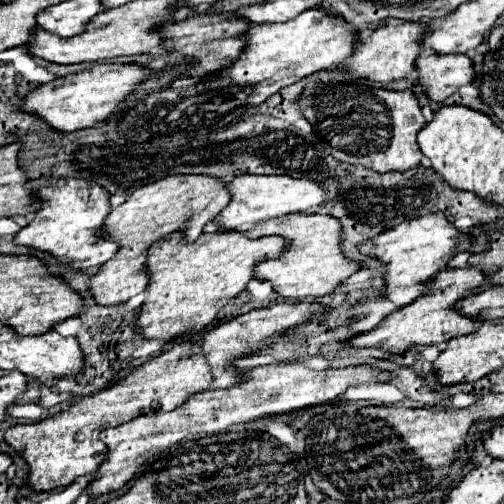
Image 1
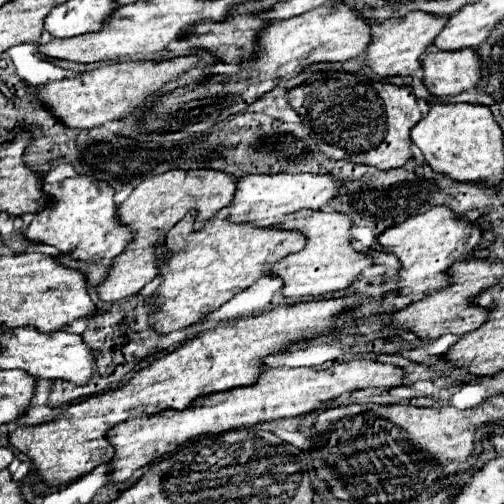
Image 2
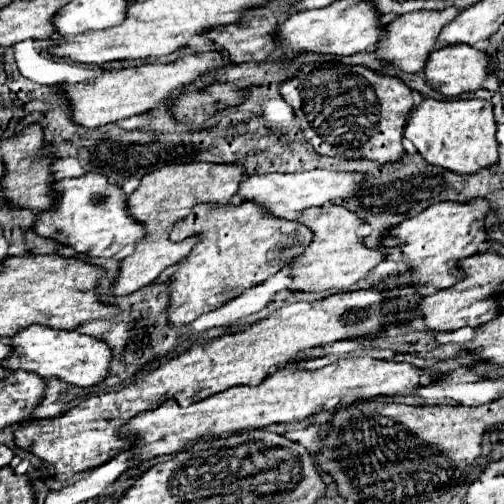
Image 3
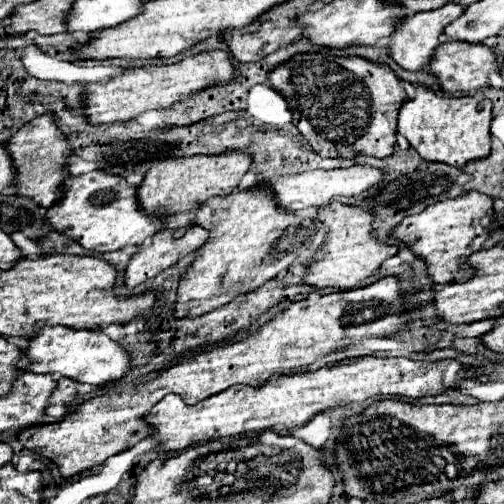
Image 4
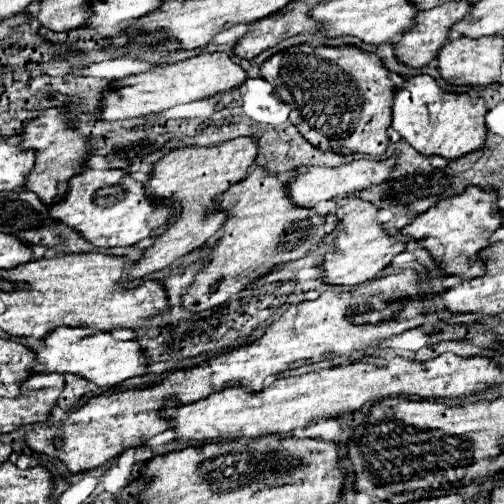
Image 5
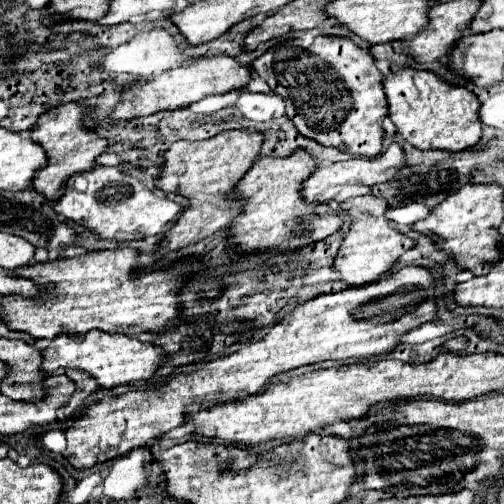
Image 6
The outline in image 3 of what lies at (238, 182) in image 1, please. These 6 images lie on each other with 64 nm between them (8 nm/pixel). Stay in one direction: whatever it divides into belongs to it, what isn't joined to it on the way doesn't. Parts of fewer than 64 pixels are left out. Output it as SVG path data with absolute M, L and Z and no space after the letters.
M310 170L298 174L262 174L250 176L238 188L236 198L240 202L254 202L266 214L276 218L290 218L296 212L302 212L310 206L324 206L334 198L346 198L358 186L358 176L352 172L332 172L332 170Z

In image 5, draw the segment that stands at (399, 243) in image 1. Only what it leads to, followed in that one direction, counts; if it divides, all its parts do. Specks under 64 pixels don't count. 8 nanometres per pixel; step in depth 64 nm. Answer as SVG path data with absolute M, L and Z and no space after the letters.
M468 186L464 194L440 200L440 204L414 216L402 228L402 234L418 240L422 248L430 252L436 266L440 266L442 274L462 276L464 280L468 280L484 272L484 264L480 264L478 254L488 246L488 238L500 228L500 224L502 216L496 208L496 192Z

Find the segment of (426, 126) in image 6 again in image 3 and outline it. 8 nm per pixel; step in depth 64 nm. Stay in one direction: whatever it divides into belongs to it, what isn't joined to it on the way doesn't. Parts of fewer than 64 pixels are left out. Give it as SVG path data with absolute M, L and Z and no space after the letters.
M424 98L408 118L404 136L418 148L420 156L432 164L456 174L476 174L482 168L498 164L496 120L488 100L432 100Z

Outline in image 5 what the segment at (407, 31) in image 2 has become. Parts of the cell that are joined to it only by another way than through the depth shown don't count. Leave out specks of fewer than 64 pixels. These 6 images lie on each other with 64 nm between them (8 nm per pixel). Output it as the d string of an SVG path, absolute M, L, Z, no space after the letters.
M446 2L442 6L416 14L414 26L394 42L394 56L410 68L422 68L422 66L430 64L438 56L438 50L442 48L442 44L448 42L448 32L452 28L452 24L456 24L460 18L464 18L464 14L468 14L470 8L472 6L464 4L464 2Z

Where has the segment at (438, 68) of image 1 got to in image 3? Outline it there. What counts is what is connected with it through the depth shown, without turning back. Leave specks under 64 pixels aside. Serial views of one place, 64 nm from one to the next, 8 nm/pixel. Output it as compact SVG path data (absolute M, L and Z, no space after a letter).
M472 46L434 50L426 60L426 82L444 96L474 92L486 80L488 56Z

